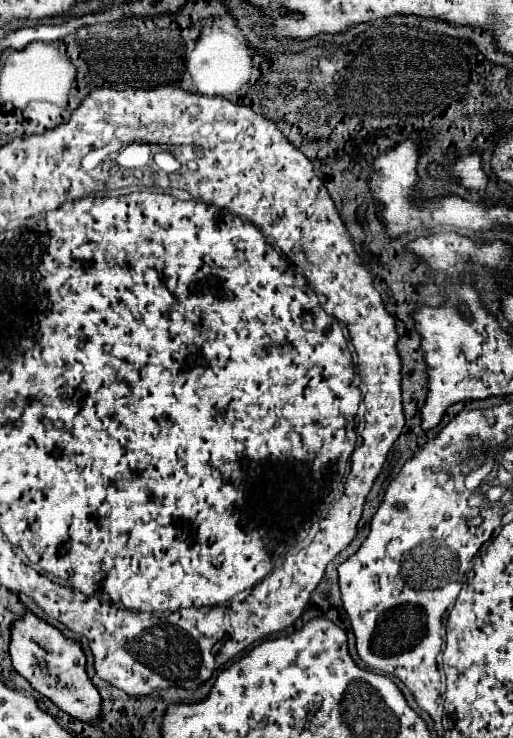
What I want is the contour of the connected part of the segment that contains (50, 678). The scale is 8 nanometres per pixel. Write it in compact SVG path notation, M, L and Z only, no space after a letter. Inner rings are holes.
M27 614L23 620L15 622L15 628L11 630L9 654L13 668L63 712L79 720L95 720L95 716L99 716L99 692L95 692L95 686L85 674L85 654L77 642L67 640L57 628Z

